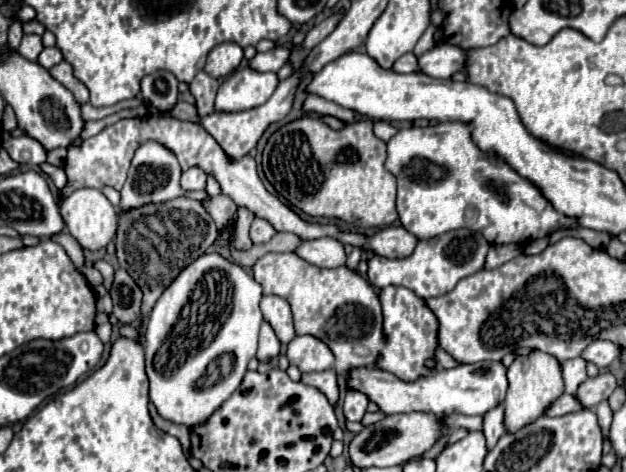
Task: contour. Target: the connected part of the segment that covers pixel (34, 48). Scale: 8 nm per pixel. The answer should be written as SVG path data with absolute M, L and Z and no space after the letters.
M28 34L28 36L22 38L22 44L20 44L18 52L20 52L26 60L34 62L34 60L38 58L38 54L42 52L42 48L44 48L44 46L42 46L42 38L36 36L36 34Z

